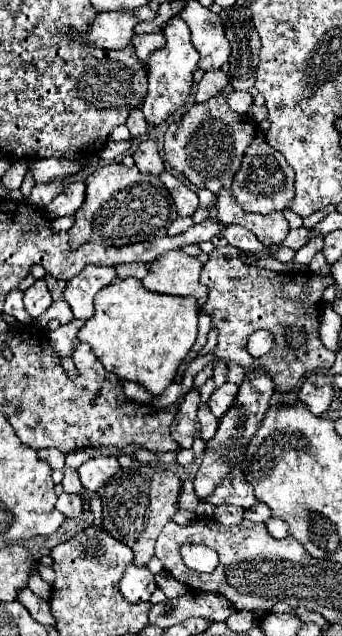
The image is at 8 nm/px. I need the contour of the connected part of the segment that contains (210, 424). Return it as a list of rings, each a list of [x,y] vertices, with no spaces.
[[[204,405],[198,409],[198,421],[200,421],[200,439],[210,441],[216,435],[218,419],[212,415],[212,411]]]

